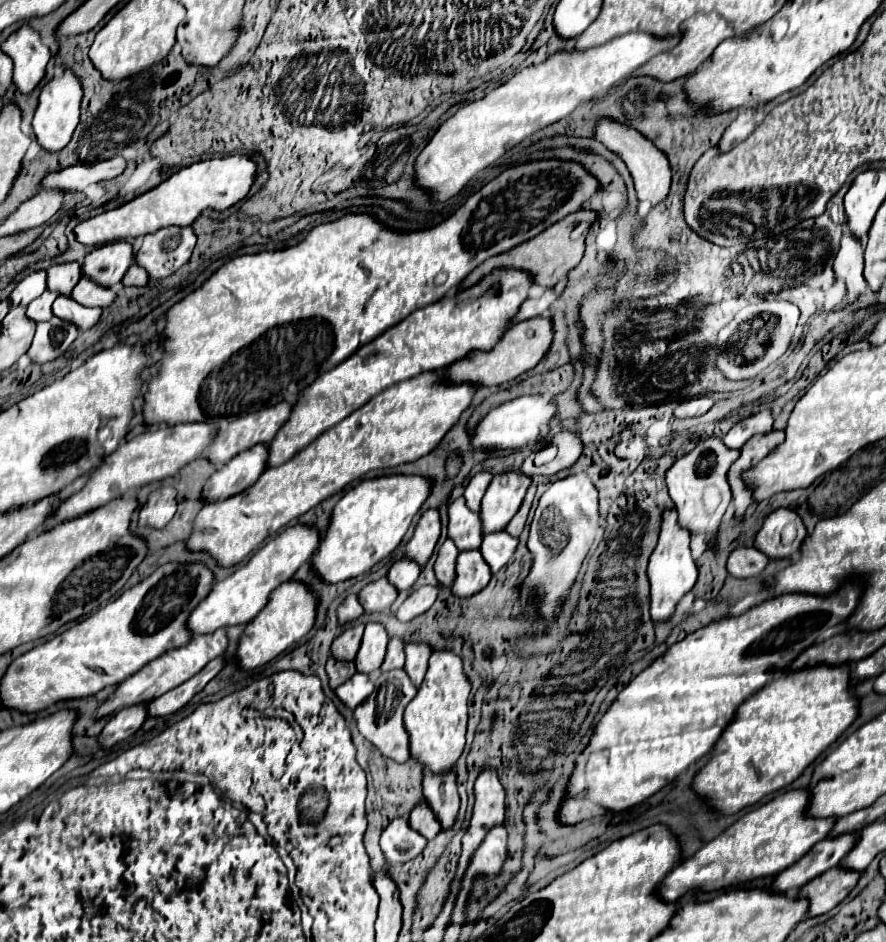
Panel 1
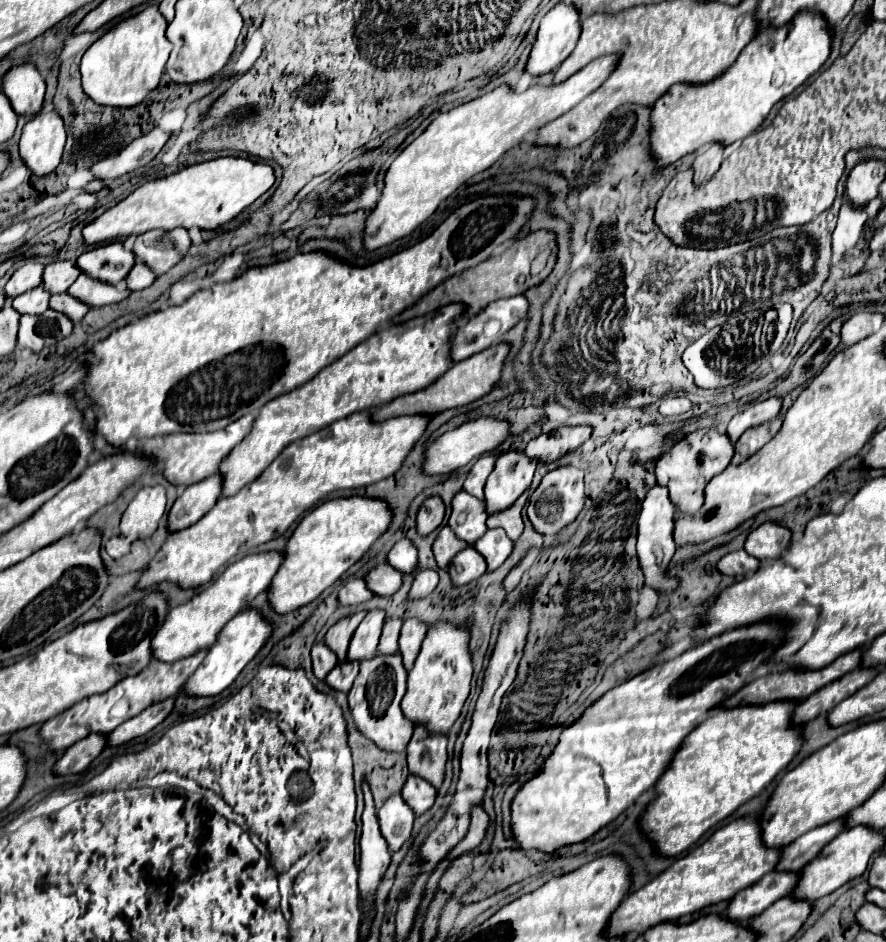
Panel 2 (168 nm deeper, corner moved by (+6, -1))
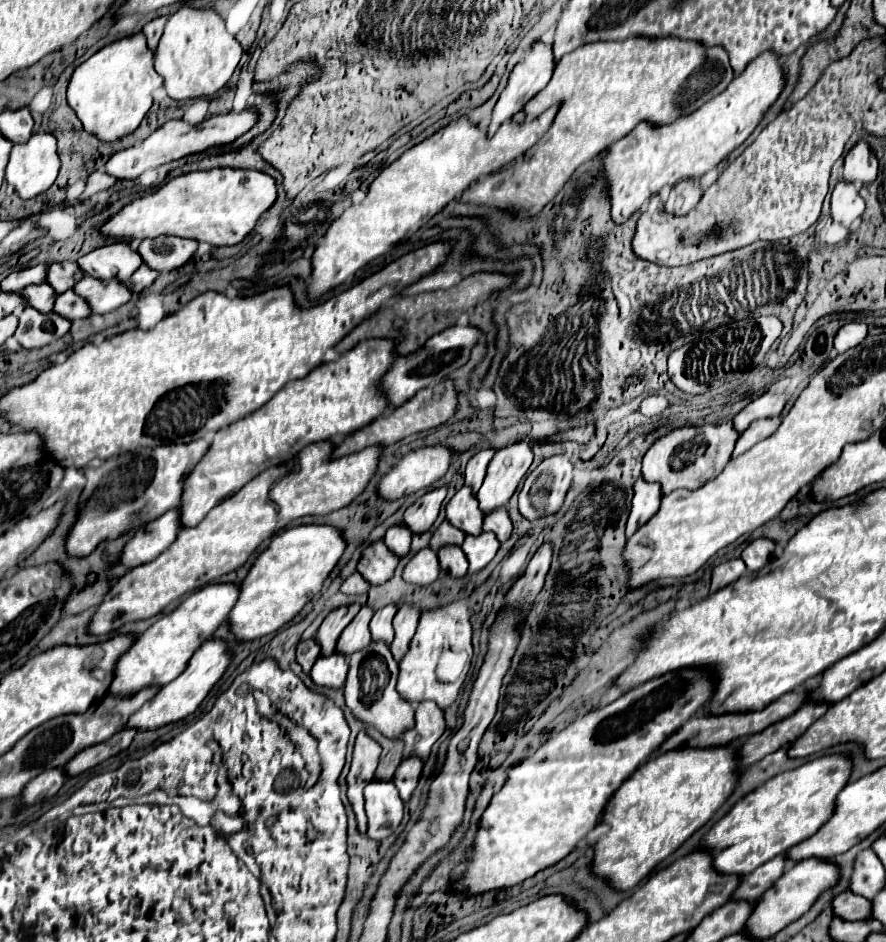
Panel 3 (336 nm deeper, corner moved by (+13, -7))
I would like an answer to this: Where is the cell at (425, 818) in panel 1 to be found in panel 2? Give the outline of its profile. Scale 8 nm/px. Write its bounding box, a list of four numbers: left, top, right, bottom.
[402,774,436,816]

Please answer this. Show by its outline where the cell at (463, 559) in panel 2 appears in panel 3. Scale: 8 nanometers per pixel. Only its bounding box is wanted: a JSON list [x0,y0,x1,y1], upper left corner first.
[437,546,469,578]

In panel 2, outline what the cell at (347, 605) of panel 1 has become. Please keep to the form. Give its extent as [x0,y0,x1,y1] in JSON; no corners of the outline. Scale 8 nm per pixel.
[340,578,372,606]

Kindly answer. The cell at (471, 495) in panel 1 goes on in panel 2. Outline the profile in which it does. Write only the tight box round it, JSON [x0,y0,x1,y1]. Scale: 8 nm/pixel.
[464,454,496,500]

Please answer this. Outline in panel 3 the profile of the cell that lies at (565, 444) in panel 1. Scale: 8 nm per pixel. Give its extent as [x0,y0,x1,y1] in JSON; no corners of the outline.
[547,424,595,444]

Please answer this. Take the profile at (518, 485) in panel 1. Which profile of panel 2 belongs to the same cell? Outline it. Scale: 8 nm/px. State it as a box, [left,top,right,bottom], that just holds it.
[486,450,538,514]

